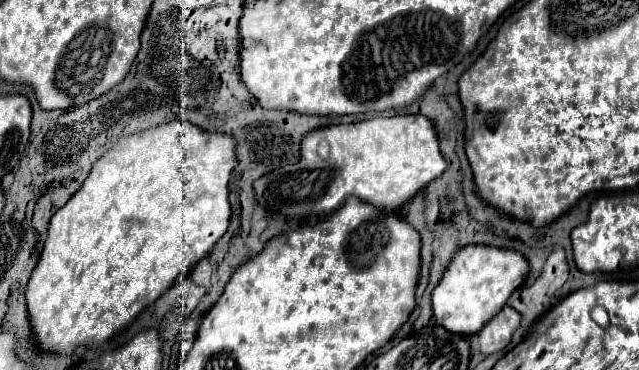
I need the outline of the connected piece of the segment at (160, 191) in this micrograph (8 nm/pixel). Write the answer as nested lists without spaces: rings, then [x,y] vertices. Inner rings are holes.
[[[173,120],[167,124],[159,124],[155,128],[131,134],[127,138],[121,138],[109,152],[105,152],[91,168],[87,180],[83,186],[69,198],[69,202],[59,208],[47,228],[47,242],[43,248],[43,254],[39,258],[39,264],[35,266],[31,280],[27,284],[27,306],[29,306],[29,320],[31,320],[31,330],[37,336],[37,342],[41,344],[43,350],[49,352],[59,352],[59,354],[71,354],[75,346],[85,344],[85,346],[95,346],[105,342],[109,336],[113,336],[119,328],[127,326],[133,322],[133,318],[153,304],[173,282],[179,274],[189,272],[201,258],[205,258],[215,242],[225,234],[231,218],[231,206],[229,206],[229,178],[239,166],[235,158],[235,138],[223,132],[207,132],[197,126],[193,126],[187,120]]]

